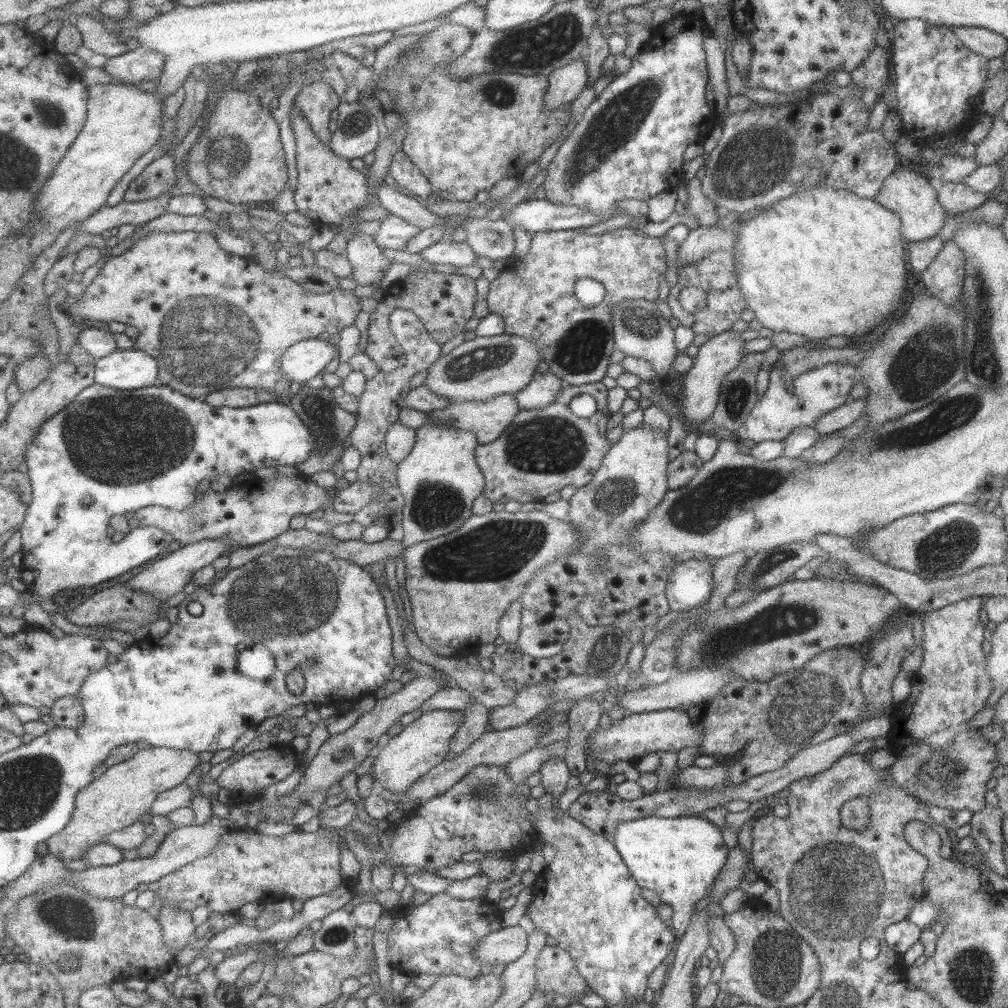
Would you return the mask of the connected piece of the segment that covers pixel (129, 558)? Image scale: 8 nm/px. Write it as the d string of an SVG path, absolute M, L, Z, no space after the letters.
M95 383L88 386L65 410L62 410L55 417L49 419L43 424L41 430L37 432L39 437L35 438L33 445L27 451L28 475L32 480L32 488L34 489L33 503L29 506L24 524L20 529L22 548L25 552L25 565L21 569L22 580L26 585L26 592L30 592L30 602L38 604L43 600L53 598L59 590L67 590L67 588L85 588L85 586L97 586L103 584L107 580L115 578L115 576L123 576L129 570L141 566L153 558L157 558L159 554L168 550L174 536L166 530L152 526L138 526L132 528L126 536L118 542L111 540L111 536L105 533L105 528L111 524L111 518L115 514L125 514L127 512L137 513L139 510L147 506L163 506L171 510L181 510L181 512L191 511L195 508L197 502L197 492L199 485L205 480L215 480L215 476L225 474L228 477L236 477L241 473L254 472L257 469L276 466L290 466L296 468L301 465L309 457L311 446L315 436L304 426L299 420L299 415L291 409L287 404L277 404L277 402L267 402L267 404L259 404L259 406L239 407L216 407L211 406L208 402L203 402L203 398L191 398L174 388L169 386L150 386L145 389L135 390L119 390L102 384Z

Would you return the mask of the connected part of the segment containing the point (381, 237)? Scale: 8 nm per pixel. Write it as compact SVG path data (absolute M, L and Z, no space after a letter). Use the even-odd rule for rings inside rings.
M387 215L379 222L379 231L373 235L373 240L379 248L402 250L404 246L420 231L417 226L405 222L394 215Z

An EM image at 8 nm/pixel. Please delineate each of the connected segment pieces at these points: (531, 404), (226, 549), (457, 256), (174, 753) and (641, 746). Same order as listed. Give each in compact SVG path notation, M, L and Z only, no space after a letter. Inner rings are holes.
M535 373L519 392L513 394L521 409L537 410L549 406L564 386L553 373Z
M205 539L187 546L180 546L179 549L173 551L173 554L166 558L154 562L151 566L145 568L137 575L129 580L131 585L138 591L147 591L156 596L162 603L175 596L177 592L181 592L185 588L185 584L194 582L196 574L203 568L210 566L221 556L227 556L230 551L235 550L233 545L228 545L225 539Z
M441 240L419 252L422 259L430 264L446 264L454 267L476 264L476 254L465 242Z
M151 746L141 748L133 758L121 764L108 767L78 794L70 824L46 842L49 852L66 862L83 859L90 852L89 848L107 843L114 832L135 824L141 820L143 814L151 812L162 792L183 784L193 768L199 764L198 753Z
M685 709L625 714L620 721L611 721L607 729L593 731L592 740L587 743L587 750L593 751L593 761L599 758L610 768L620 760L633 765L647 752L662 750L676 753L681 748L701 744L703 733L704 726L698 719L689 717Z

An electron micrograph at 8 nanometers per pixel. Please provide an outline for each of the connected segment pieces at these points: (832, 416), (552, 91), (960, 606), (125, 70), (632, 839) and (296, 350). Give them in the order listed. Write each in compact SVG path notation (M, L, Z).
M865 399L847 400L841 406L826 412L815 420L813 428L817 430L817 434L820 436L836 433L858 420L864 412L865 405Z
M583 58L552 69L547 76L547 92L543 95L542 110L551 112L571 103L586 88L588 78Z
M973 596L966 599L958 600L953 604L946 604L941 608L927 611L922 615L922 637L921 637L921 648L922 648L922 661L920 663L917 672L913 672L908 680L910 681L910 693L902 703L896 704L893 708L893 712L889 714L888 720L890 721L890 732L886 735L889 749L895 755L895 760L886 767L886 777L884 782L886 784L894 784L897 788L904 790L907 794L915 797L921 803L930 806L939 806L941 808L947 808L951 810L970 810L975 812L981 807L985 806L983 795L988 786L992 783L991 772L993 768L998 766L998 757L996 751L996 744L989 742L987 738L983 739L983 736L979 734L979 728L969 727L967 722L971 720L980 712L984 706L987 696L991 694L992 680L988 677L986 671L986 656L981 651L981 642L983 642L983 625L979 621L979 610L981 610L981 598L979 596Z
M139 46L121 56L108 57L103 69L115 81L139 85L144 81L161 80L165 65L164 54Z
M649 815L622 822L617 825L613 844L637 886L654 892L671 909L669 928L681 936L689 926L695 904L706 897L707 886L723 868L729 851L721 839L721 828L702 815L675 818Z
M325 336L313 337L288 347L280 369L290 382L305 384L309 378L321 373L333 358L338 358L338 347L330 344Z

